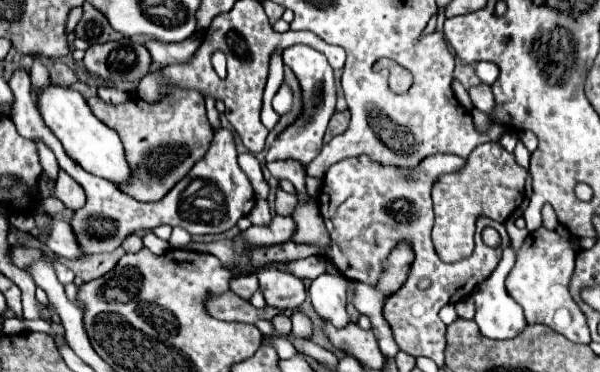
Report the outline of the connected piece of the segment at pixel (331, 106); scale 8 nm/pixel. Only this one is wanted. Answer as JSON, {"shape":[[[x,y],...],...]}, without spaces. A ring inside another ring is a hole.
{"shape":[[[295,44],[285,48],[283,52],[283,62],[287,66],[291,66],[291,70],[295,72],[295,76],[299,78],[301,90],[303,90],[303,114],[299,116],[299,120],[295,120],[271,146],[271,150],[267,152],[267,162],[273,160],[287,160],[293,158],[297,162],[301,162],[305,168],[311,164],[311,160],[319,154],[321,146],[323,146],[323,134],[327,130],[327,122],[331,118],[331,114],[335,112],[335,82],[333,82],[333,68],[329,66],[327,58],[313,50],[311,46],[305,44]]]}

